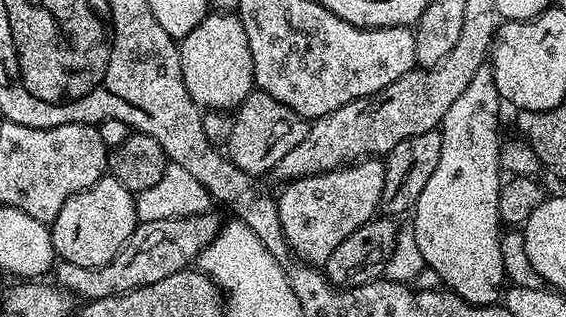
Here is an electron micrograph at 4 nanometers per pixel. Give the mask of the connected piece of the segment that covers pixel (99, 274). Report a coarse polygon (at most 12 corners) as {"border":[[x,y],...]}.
{"border":[[214,214],[140,222],[98,268],[57,261],[55,285],[91,300],[189,269]]}

